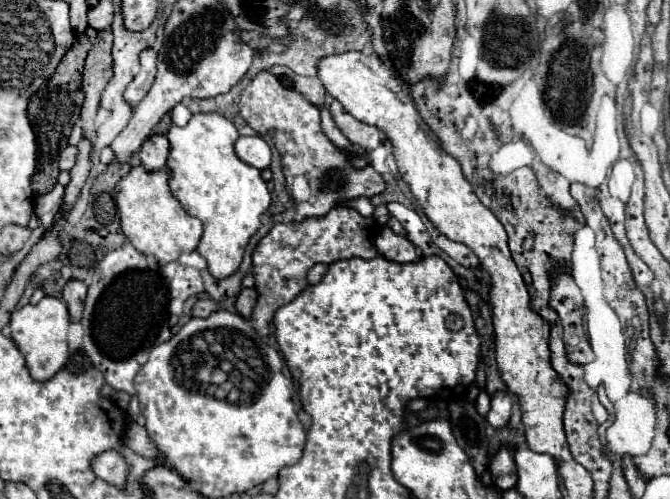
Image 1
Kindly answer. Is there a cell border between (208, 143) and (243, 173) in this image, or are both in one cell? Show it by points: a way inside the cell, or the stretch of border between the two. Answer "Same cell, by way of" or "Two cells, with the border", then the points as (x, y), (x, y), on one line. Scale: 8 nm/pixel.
Same cell, by way of (226, 165), (243, 171)

